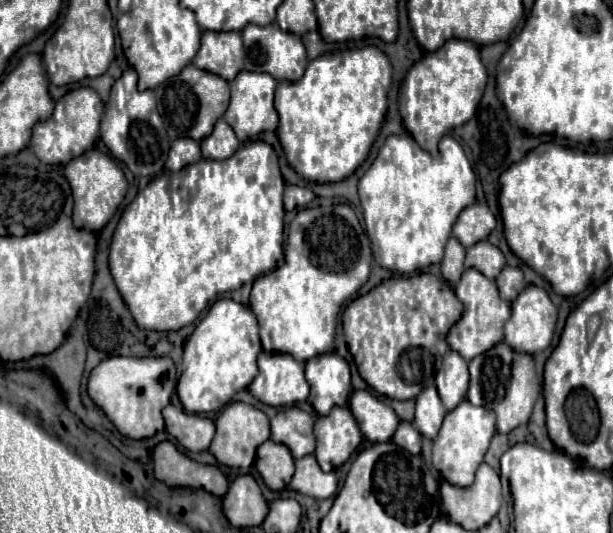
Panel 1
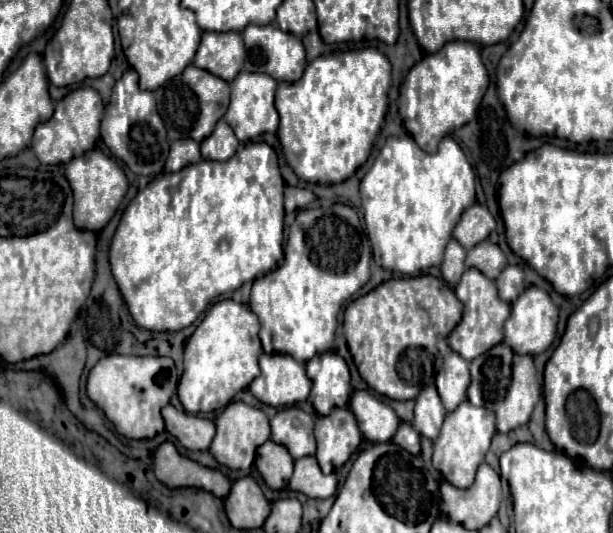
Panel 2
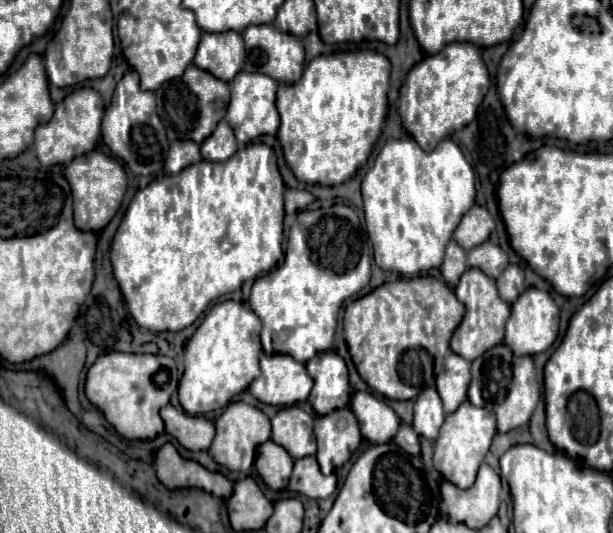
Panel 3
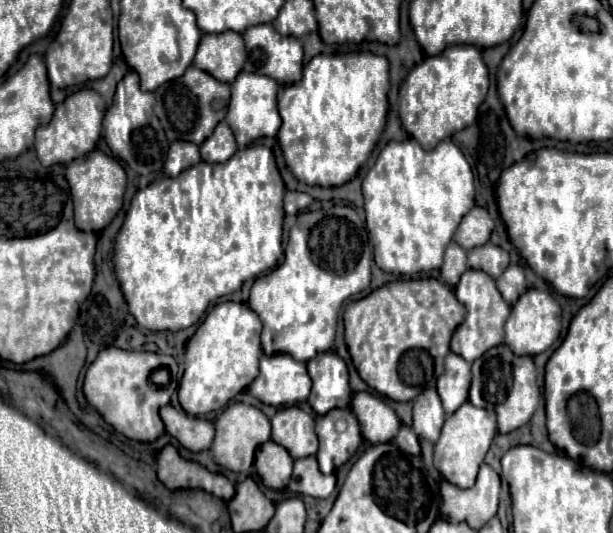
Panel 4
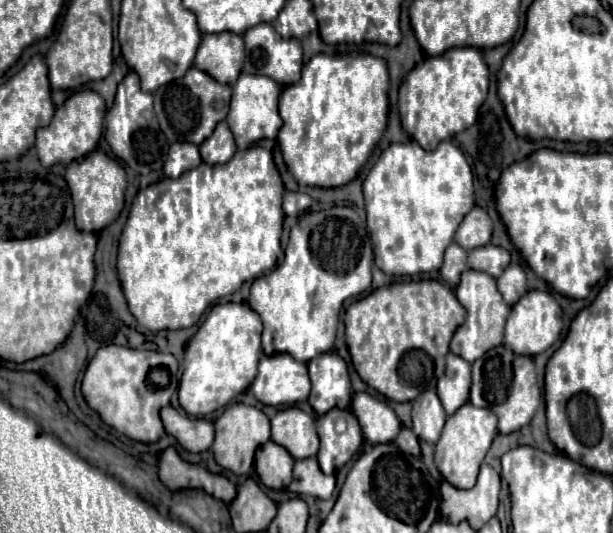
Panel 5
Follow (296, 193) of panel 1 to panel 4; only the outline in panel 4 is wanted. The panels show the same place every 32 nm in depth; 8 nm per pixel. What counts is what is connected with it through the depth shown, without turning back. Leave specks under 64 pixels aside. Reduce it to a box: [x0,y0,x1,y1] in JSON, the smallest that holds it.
[284,190,312,214]

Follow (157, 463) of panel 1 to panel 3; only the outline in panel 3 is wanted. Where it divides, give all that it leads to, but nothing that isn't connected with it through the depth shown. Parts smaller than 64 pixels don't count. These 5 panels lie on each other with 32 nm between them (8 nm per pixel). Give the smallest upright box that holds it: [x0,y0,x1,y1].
[154,442,232,498]

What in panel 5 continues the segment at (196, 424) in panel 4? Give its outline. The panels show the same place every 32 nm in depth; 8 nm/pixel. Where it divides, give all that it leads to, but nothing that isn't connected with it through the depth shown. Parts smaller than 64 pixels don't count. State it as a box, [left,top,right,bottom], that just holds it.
[160,406,214,452]

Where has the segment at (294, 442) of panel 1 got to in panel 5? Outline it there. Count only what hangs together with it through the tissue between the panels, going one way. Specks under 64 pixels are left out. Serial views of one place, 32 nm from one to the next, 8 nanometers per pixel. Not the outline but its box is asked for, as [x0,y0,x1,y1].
[272,408,318,460]

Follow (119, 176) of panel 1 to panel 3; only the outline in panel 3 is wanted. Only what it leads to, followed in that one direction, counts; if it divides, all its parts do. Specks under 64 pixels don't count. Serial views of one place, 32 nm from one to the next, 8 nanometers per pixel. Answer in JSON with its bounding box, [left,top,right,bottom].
[66,150,126,232]

